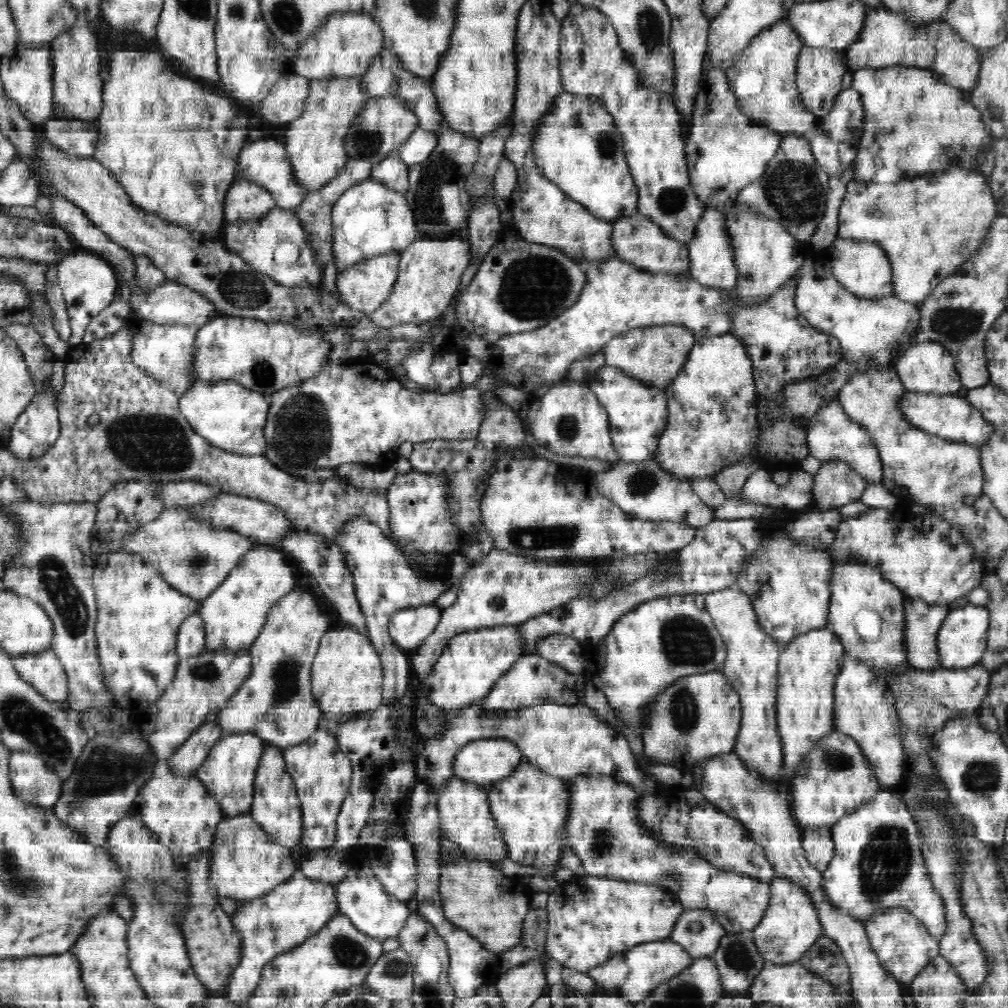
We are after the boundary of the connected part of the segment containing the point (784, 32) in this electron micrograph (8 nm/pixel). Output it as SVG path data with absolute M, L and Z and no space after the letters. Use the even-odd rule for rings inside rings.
M782 17L757 33L748 46L741 49L726 72L731 90L739 100L739 108L752 117L753 123L776 129L784 136L808 135L818 123L816 116L804 108L797 89L797 64L803 46L794 25L788 21L788 17Z

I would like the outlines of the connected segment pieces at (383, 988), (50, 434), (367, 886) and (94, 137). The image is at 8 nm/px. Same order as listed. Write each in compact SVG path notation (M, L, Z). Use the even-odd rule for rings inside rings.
M398 947L392 952L382 953L371 968L364 986L394 1002L410 999L414 969L415 963L410 955L402 947Z
M52 389L44 394L36 393L30 406L26 408L22 415L16 419L11 428L11 436L8 439L7 450L15 454L21 460L36 460L44 456L60 434L60 423L58 416L58 403L54 400L55 393Z
M354 865L346 872L343 880L335 883L335 886L340 914L346 915L360 932L383 941L396 939L399 932L403 930L411 914L406 902L392 896L378 881L370 866Z
M53 117L45 124L44 138L64 154L90 157L94 156L99 143L99 132L96 122Z

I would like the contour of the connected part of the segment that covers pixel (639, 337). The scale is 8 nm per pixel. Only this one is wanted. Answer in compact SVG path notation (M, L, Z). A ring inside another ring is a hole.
M646 327L610 339L603 348L606 365L618 367L647 386L666 390L682 370L695 346L696 338L683 327Z

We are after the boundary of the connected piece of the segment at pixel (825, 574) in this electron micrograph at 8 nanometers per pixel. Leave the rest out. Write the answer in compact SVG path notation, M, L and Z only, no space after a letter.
M814 498L801 510L788 518L760 520L759 545L753 553L743 558L743 565L735 578L735 584L752 603L761 630L770 638L784 645L809 629L824 628L829 622L830 582L834 574L834 561L830 552L808 541L794 541L787 537L787 526L802 511L816 510Z

